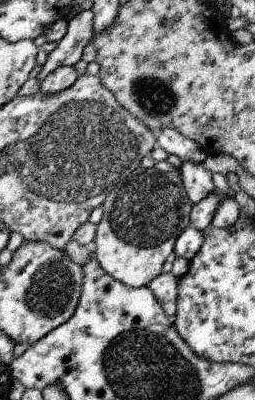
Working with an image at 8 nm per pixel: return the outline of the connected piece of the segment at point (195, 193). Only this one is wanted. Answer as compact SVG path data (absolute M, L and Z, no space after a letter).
M185 161L179 171L187 196L193 205L217 191L213 185L212 172L209 172L203 163L195 164L191 161Z

